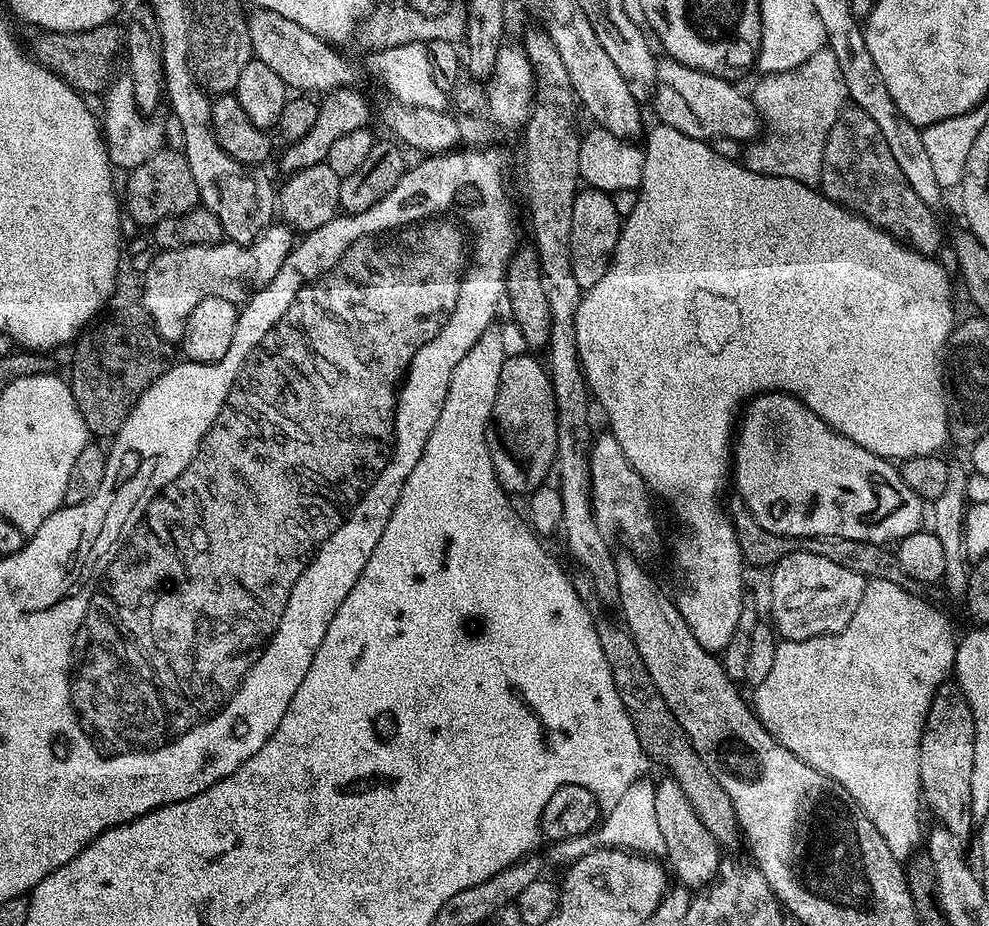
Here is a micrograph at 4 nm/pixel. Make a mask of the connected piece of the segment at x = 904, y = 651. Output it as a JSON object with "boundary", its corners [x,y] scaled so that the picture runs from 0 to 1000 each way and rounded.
{"boundary":[[[878,626],[863,667],[850,683],[818,691],[790,690],[779,728],[762,743],[762,768],[770,784],[811,823],[846,842],[884,888],[904,927],[911,931],[927,919],[926,910],[932,907],[930,802],[947,744],[940,743],[940,672],[952,672],[956,664],[918,637],[899,626]]]}

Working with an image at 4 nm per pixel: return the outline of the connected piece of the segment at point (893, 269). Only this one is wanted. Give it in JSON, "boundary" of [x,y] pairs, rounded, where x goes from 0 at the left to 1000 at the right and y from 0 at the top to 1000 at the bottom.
{"boundary":[[[666,132],[660,133],[660,135],[660,138],[658,135],[653,143],[655,152],[651,156],[651,177],[649,176],[647,181],[647,201],[645,204],[647,213],[644,214],[639,230],[636,233],[634,230],[630,234],[627,244],[627,256],[623,262],[619,281],[615,285],[613,296],[609,296],[609,300],[605,300],[605,305],[601,305],[601,309],[594,312],[586,322],[586,329],[582,339],[583,382],[586,384],[586,395],[589,398],[590,407],[594,410],[594,416],[602,435],[604,432],[611,440],[612,447],[615,448],[615,458],[619,461],[616,462],[617,470],[625,477],[625,482],[629,482],[629,490],[633,490],[633,495],[639,500],[641,508],[645,508],[645,512],[653,519],[656,528],[666,539],[668,536],[669,539],[676,540],[679,543],[679,553],[688,560],[688,566],[692,569],[685,577],[684,584],[679,587],[679,605],[684,608],[685,616],[692,621],[684,626],[684,639],[681,638],[684,657],[690,663],[690,667],[694,667],[694,676],[698,676],[702,689],[706,689],[708,697],[716,704],[728,706],[731,705],[732,700],[742,685],[743,676],[746,675],[747,661],[750,660],[754,649],[754,643],[752,643],[752,613],[754,614],[754,606],[750,594],[746,590],[746,581],[740,567],[740,559],[736,556],[730,540],[728,544],[728,535],[731,533],[732,526],[735,523],[737,526],[738,523],[738,481],[742,475],[742,450],[745,448],[746,442],[757,430],[769,423],[798,423],[800,428],[805,428],[808,432],[811,432],[819,443],[823,443],[823,447],[827,447],[827,451],[834,454],[840,462],[844,462],[846,467],[850,467],[852,471],[859,473],[868,482],[880,486],[885,492],[893,492],[895,497],[913,499],[920,495],[944,492],[953,489],[953,484],[961,479],[961,468],[959,465],[957,410],[952,405],[952,386],[956,383],[959,367],[963,363],[963,355],[969,349],[969,340],[967,341],[967,333],[963,329],[963,311],[959,308],[959,294],[946,282],[946,279],[933,272],[927,272],[926,269],[920,268],[916,263],[911,263],[909,259],[904,258],[893,246],[888,246],[874,234],[858,229],[856,225],[844,220],[842,216],[836,216],[833,208],[825,203],[817,203],[811,197],[799,192],[787,192],[786,190],[776,190],[769,186],[759,186],[759,184],[752,180],[751,176],[744,174],[743,177],[742,174],[735,173],[730,165],[723,164],[720,161],[723,159],[719,154],[698,149],[694,145],[690,145],[690,140],[681,140],[677,136]]]}

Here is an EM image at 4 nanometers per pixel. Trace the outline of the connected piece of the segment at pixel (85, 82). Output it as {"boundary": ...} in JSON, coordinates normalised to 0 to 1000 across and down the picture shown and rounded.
{"boundary":[[[110,24],[82,35],[41,33],[32,52],[30,48],[30,59],[42,72],[50,73],[56,82],[63,84],[63,89],[70,91],[76,99],[101,102],[108,96],[114,85],[113,68],[119,64],[119,57],[115,55],[116,30],[118,27]]]}

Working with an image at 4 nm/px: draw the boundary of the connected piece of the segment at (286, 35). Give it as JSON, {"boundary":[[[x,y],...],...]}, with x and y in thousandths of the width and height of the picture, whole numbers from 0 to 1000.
{"boundary":[[[266,11],[254,15],[250,23],[258,64],[279,78],[292,96],[309,102],[331,102],[340,95],[353,94],[357,90],[353,69],[337,49],[284,16]]]}

